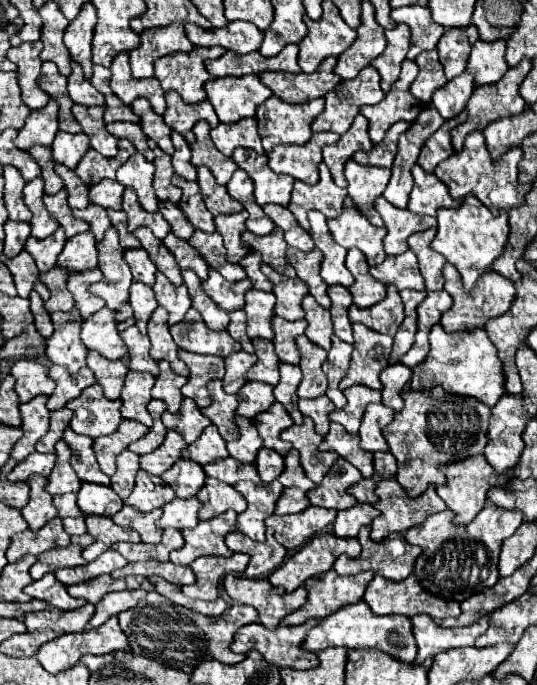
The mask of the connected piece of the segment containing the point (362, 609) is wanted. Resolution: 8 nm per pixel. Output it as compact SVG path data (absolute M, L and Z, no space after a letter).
M360 600L356 604L348 604L342 606L340 610L336 610L334 614L328 614L326 618L322 618L310 632L308 638L304 642L304 648L310 652L320 652L332 646L346 646L346 648L378 648L384 650L388 654L392 654L394 658L402 660L402 662L414 662L416 654L418 654L418 646L412 634L412 622L408 616L402 614L388 614L388 616L378 616L370 610L370 606Z

